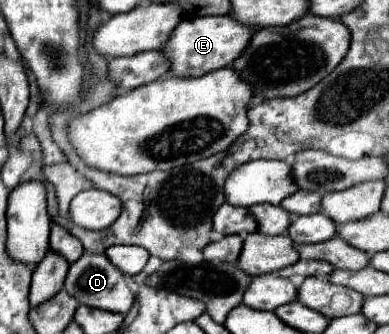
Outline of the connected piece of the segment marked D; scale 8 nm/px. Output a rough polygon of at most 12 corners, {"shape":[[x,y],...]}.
{"shape":[[105,254],[71,264],[65,290],[79,304],[127,314],[135,294]]}

